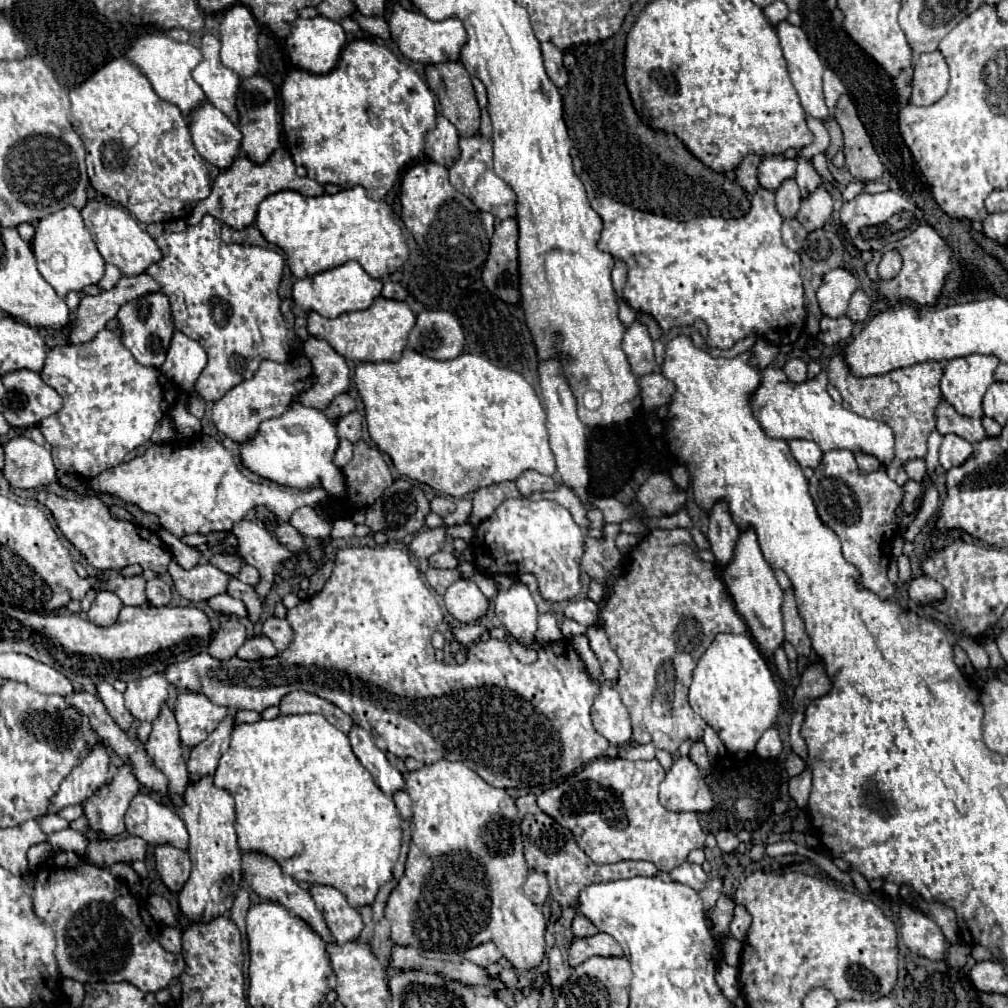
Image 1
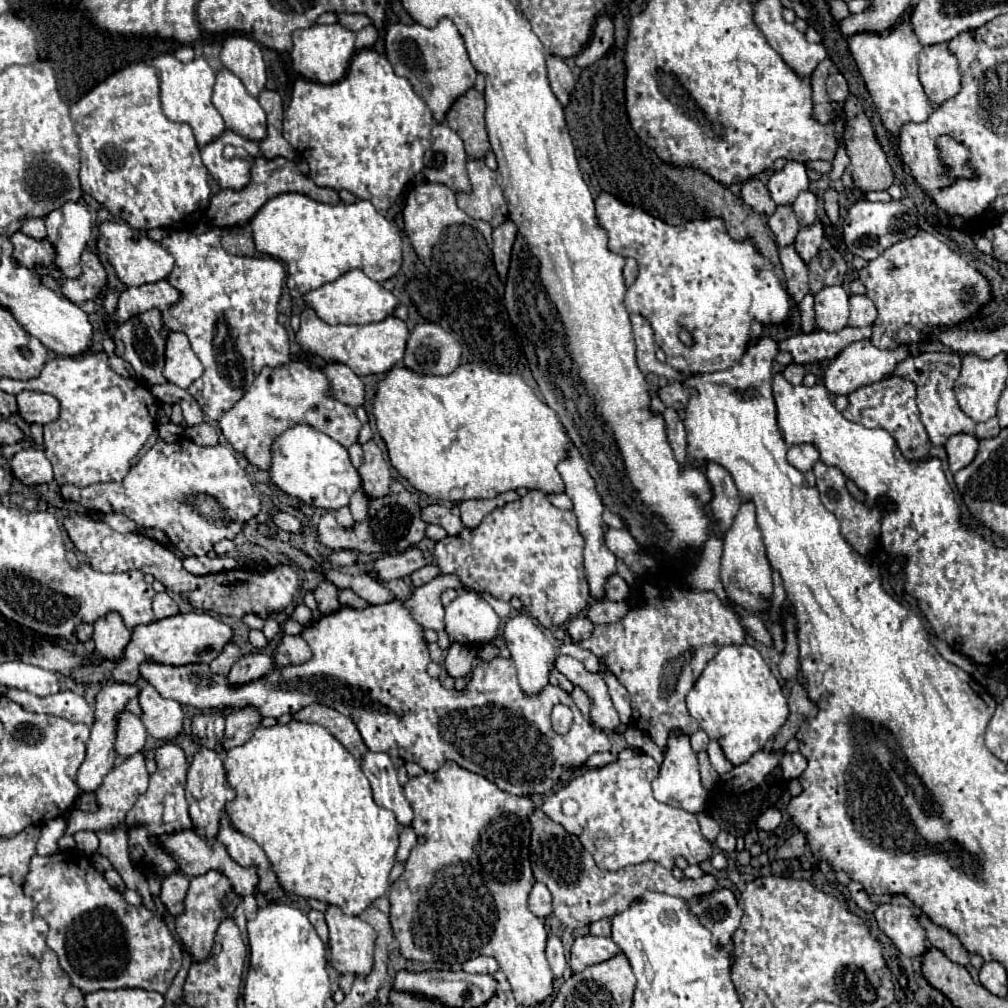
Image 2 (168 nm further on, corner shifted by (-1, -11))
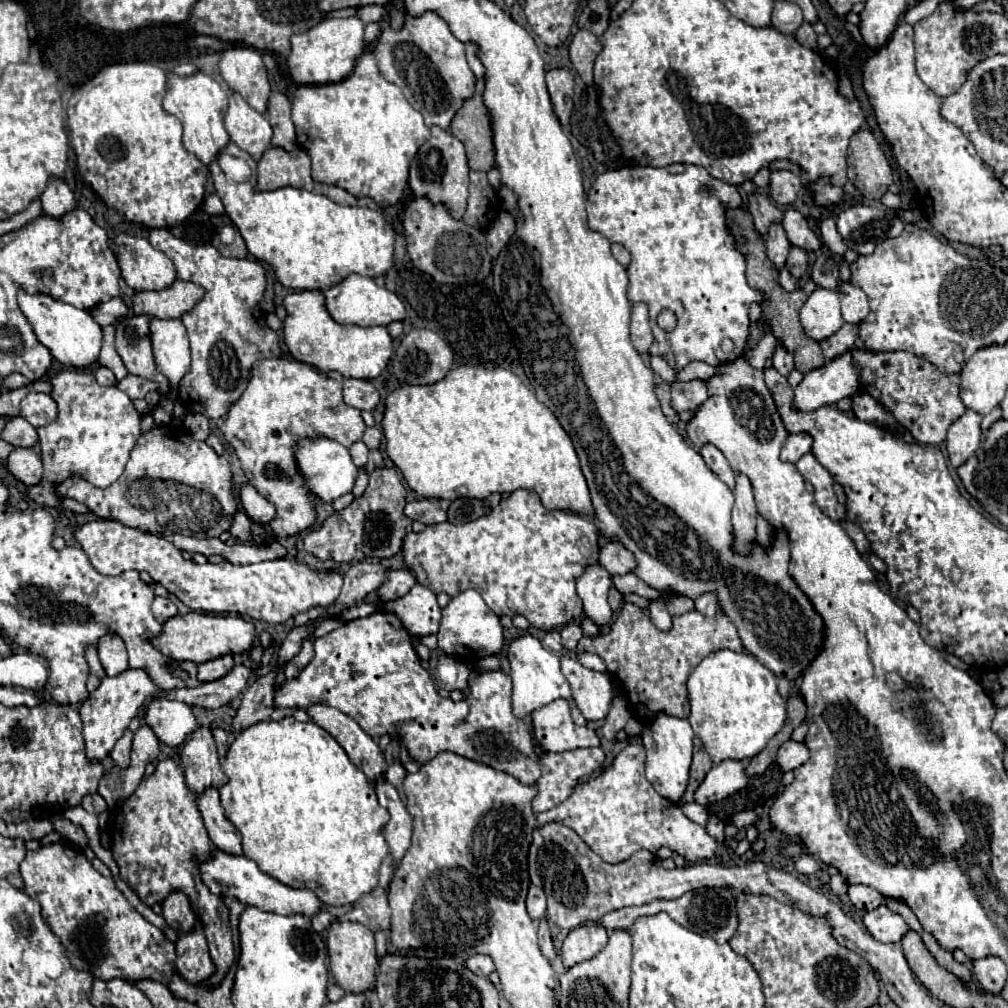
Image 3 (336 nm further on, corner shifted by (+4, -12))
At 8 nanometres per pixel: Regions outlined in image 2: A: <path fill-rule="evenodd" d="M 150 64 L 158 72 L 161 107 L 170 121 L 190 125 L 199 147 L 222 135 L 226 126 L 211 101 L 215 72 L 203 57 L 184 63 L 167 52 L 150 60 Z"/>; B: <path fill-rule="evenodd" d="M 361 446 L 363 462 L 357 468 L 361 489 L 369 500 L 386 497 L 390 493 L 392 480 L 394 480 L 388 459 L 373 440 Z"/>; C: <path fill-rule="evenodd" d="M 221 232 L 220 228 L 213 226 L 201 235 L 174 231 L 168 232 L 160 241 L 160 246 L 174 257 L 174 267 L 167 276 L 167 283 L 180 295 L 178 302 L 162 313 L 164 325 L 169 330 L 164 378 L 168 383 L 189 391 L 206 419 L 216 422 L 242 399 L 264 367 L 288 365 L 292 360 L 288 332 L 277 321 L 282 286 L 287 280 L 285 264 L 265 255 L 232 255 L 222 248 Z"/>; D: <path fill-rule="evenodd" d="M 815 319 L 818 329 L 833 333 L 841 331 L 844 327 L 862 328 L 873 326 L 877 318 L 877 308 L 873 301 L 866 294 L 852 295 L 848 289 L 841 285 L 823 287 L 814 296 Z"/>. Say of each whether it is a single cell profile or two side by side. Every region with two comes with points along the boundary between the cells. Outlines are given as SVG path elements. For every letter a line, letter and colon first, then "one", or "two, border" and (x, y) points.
A: one
B: one
C: two, border (169, 332), (178, 330), (183, 333), (203, 366), (201, 375), (186, 389)
D: two, border (850, 293), (848, 295), (847, 325)

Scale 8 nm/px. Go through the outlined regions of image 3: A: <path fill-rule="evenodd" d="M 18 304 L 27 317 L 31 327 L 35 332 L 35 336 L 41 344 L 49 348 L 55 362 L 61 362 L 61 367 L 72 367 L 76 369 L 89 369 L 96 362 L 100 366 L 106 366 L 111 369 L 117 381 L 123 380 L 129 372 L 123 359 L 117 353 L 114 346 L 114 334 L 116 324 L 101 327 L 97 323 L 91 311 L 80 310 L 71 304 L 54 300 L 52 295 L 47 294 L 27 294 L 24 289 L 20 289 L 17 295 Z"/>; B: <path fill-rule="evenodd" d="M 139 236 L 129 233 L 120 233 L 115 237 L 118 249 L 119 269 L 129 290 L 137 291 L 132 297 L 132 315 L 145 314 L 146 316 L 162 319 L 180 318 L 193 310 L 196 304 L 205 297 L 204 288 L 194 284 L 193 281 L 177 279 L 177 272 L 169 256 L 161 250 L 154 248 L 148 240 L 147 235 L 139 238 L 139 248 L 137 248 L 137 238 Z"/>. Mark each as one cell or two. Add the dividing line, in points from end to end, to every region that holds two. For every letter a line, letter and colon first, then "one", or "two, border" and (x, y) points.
A: two, border (103, 327), (102, 344), (98, 361)
B: two, border (176, 278), (163, 289), (137, 292)

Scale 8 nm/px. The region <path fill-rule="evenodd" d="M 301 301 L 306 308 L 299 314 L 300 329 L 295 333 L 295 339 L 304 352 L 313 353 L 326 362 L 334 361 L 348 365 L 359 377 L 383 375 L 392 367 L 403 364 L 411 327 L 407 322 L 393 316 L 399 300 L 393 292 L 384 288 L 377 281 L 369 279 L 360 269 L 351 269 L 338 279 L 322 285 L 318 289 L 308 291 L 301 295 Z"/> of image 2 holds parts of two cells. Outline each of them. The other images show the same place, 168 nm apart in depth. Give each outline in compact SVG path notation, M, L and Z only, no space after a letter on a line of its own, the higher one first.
M351 269L338 279L326 283L301 295L301 301L307 308L315 311L318 318L327 325L338 324L367 324L383 321L393 315L399 300L393 292L382 284L369 279L360 269Z
M306 307L299 318L300 329L295 333L295 339L304 352L313 353L326 362L348 365L359 377L383 375L392 367L403 364L411 327L396 316L390 315L383 321L367 324L327 325L314 310Z

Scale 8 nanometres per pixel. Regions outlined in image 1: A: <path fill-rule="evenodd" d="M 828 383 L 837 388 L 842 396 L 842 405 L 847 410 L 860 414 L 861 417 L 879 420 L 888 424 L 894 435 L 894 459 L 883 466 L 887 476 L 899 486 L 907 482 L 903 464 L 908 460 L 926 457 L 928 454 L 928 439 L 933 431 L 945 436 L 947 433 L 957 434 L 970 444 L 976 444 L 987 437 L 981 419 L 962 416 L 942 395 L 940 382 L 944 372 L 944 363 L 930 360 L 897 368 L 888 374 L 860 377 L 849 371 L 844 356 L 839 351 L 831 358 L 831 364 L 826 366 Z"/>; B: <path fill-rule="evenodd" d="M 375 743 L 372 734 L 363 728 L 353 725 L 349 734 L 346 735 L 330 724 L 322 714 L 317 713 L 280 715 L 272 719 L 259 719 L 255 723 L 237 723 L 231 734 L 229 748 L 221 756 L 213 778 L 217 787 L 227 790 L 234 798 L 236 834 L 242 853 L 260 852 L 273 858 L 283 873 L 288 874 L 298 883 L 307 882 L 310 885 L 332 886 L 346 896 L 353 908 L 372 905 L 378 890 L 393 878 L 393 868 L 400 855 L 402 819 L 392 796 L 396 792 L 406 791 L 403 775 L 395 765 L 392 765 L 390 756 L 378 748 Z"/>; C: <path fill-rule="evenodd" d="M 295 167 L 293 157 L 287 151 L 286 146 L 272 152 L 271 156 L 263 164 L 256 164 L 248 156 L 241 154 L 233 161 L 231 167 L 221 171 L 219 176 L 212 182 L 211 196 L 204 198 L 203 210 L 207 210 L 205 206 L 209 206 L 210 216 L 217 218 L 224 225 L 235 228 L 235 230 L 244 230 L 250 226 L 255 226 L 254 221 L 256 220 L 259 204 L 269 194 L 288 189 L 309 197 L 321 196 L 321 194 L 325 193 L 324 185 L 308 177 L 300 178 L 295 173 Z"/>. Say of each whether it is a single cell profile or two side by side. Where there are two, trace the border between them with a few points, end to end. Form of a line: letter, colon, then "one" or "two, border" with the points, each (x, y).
A: two, border (941, 394), (934, 408), (936, 430)
B: two, border (348, 735), (352, 752), (358, 761), (368, 772), (374, 783), (386, 795), (391, 797)
C: one

